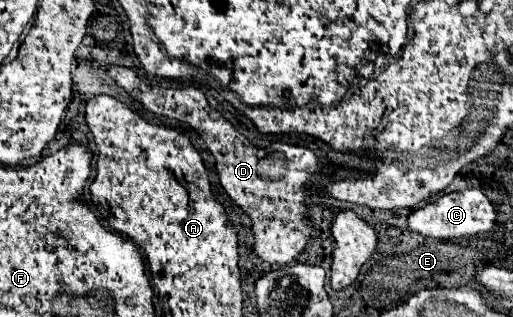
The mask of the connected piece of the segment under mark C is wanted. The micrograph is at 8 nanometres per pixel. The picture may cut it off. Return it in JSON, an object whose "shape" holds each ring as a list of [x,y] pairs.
{"shape":[[[465,189],[459,193],[447,193],[425,207],[419,207],[409,213],[407,229],[425,237],[435,239],[457,239],[467,235],[487,233],[495,227],[495,209],[481,189]]]}

